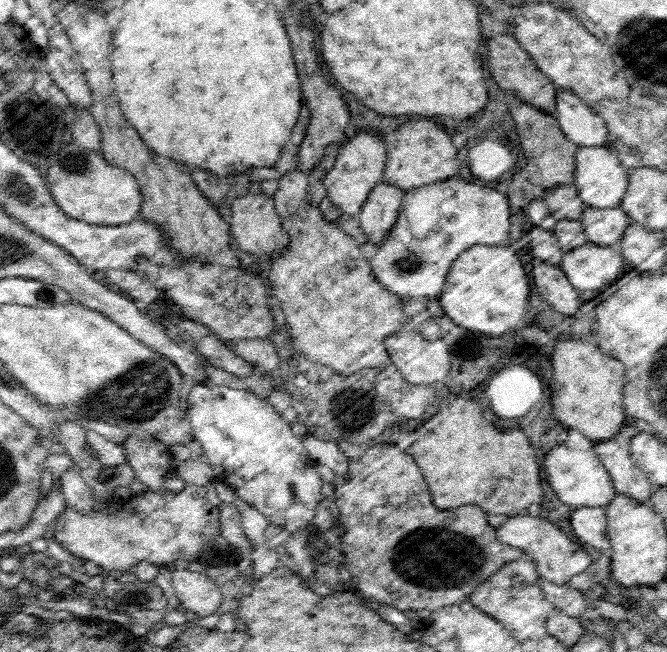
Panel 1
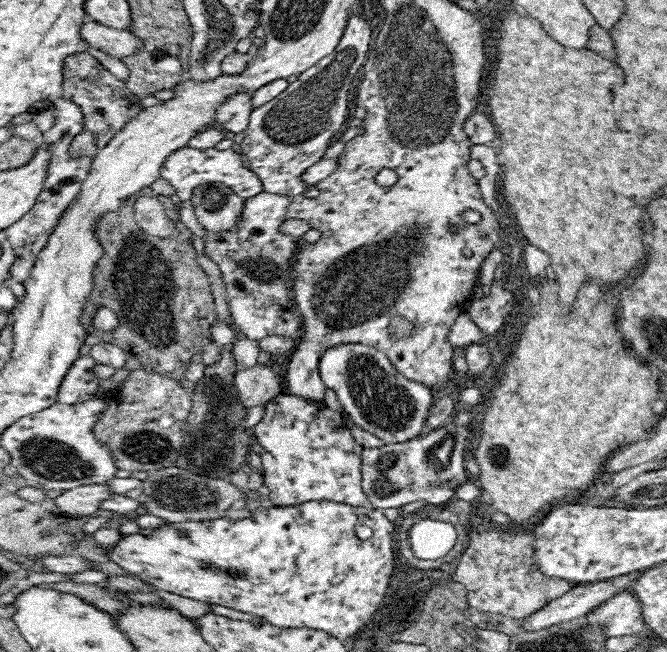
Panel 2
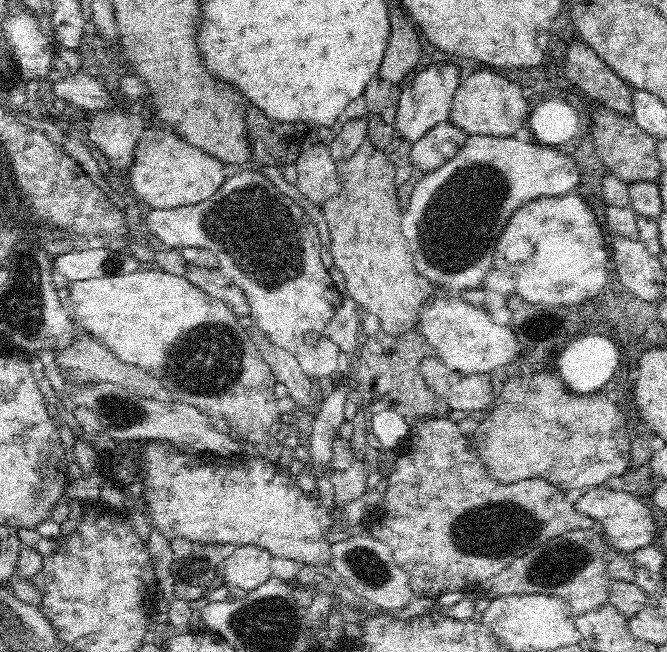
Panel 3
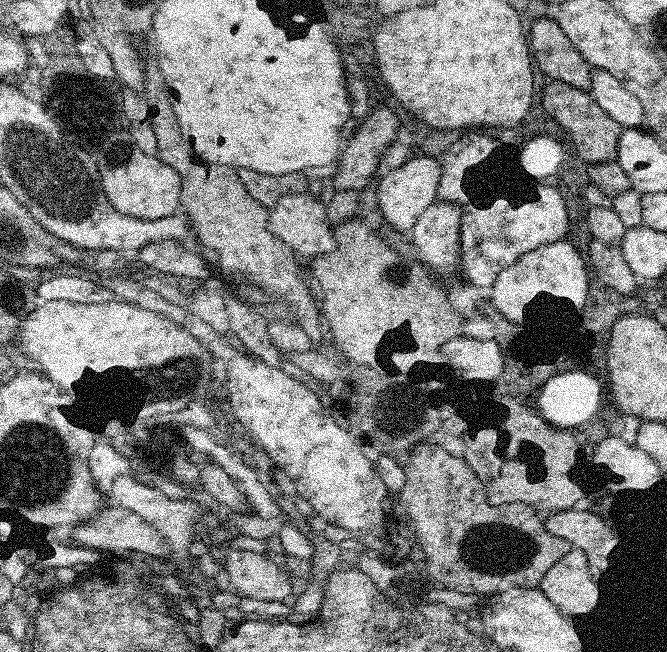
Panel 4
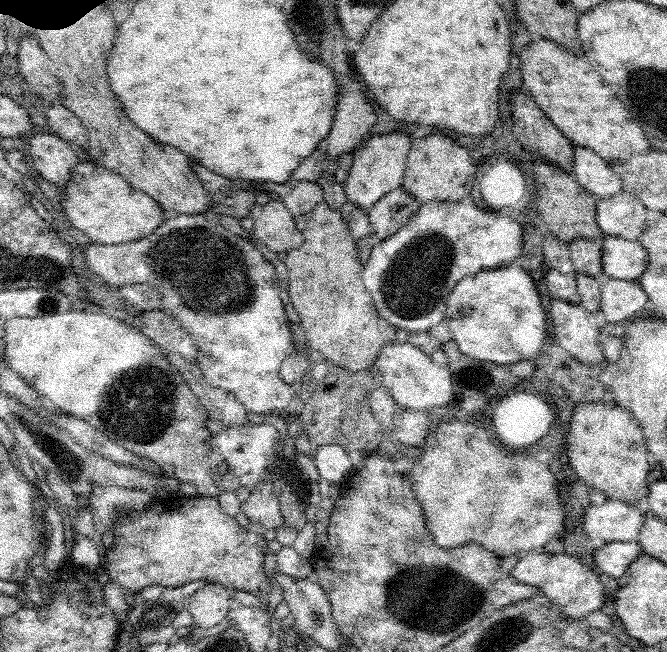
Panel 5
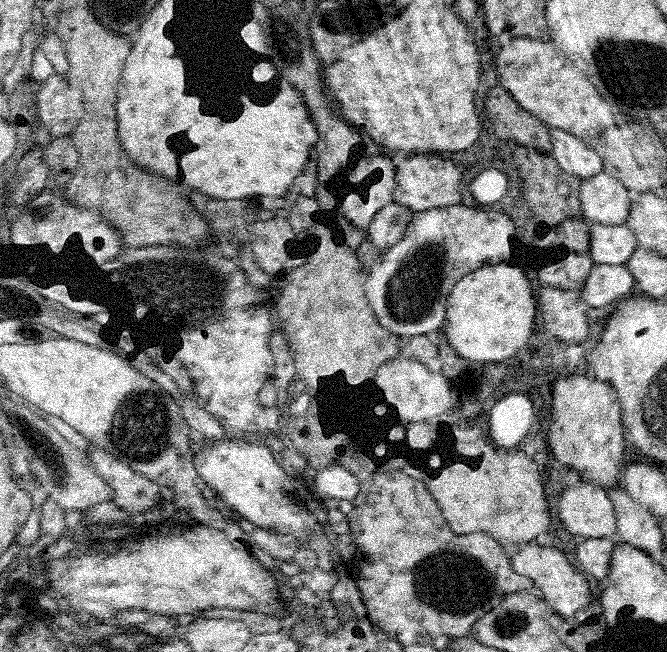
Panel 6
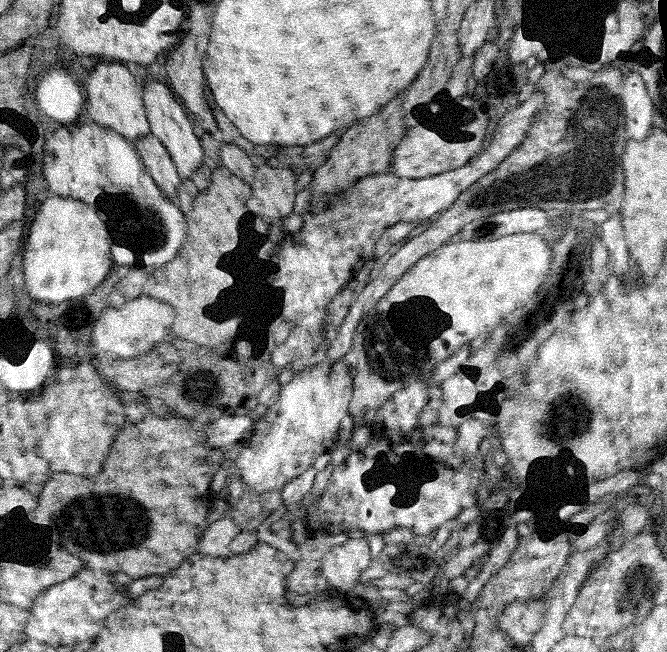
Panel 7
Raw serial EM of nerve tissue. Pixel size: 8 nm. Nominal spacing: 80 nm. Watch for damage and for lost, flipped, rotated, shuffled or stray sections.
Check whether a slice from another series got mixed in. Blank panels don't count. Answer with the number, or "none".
2

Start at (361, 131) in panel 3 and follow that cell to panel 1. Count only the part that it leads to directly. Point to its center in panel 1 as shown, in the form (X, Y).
(292, 191)

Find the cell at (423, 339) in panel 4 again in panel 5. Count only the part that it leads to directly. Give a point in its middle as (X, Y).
(339, 319)

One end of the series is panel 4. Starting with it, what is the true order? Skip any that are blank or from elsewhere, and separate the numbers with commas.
4, 1, 7, 6, 5, 3

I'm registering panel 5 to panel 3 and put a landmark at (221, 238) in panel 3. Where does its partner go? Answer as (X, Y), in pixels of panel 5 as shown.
(170, 274)

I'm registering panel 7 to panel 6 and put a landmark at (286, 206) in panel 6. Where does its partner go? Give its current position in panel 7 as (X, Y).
(251, 149)

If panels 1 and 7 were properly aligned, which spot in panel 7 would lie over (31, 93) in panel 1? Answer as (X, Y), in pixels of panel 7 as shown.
(503, 52)

